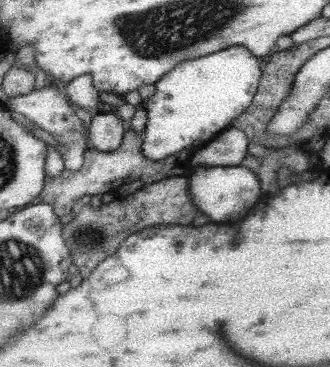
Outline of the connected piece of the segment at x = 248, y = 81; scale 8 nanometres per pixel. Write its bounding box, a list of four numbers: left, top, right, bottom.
[140,44,261,160]

